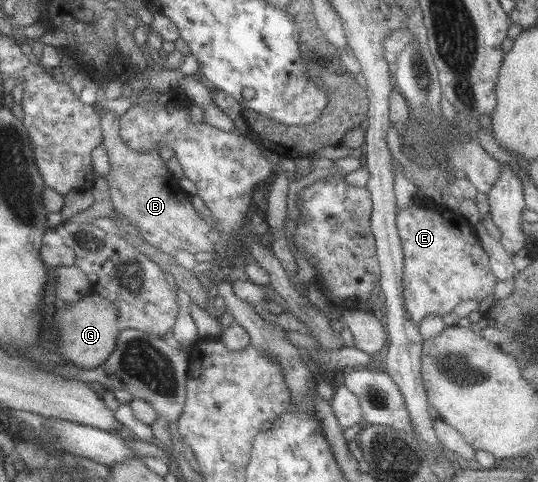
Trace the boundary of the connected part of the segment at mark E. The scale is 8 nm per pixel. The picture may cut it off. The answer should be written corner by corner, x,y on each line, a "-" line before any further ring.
414,198
408,207
396,209
396,228
404,258
402,285
404,307
409,321
417,327
427,315
442,317
467,300
483,300
492,293
498,280
488,265
488,256
479,245
475,231
459,211
437,205
431,199

